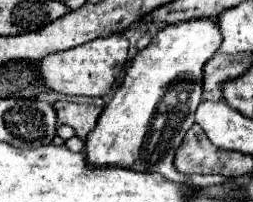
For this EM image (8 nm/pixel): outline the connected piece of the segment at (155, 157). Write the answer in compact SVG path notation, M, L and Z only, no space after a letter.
M194 18L164 26L154 40L136 54L124 80L102 110L94 130L86 138L86 164L90 168L126 168L156 172L176 184L218 184L224 176L188 178L174 168L174 150L194 124L194 112L202 102L204 64L222 44L222 32L212 18Z

